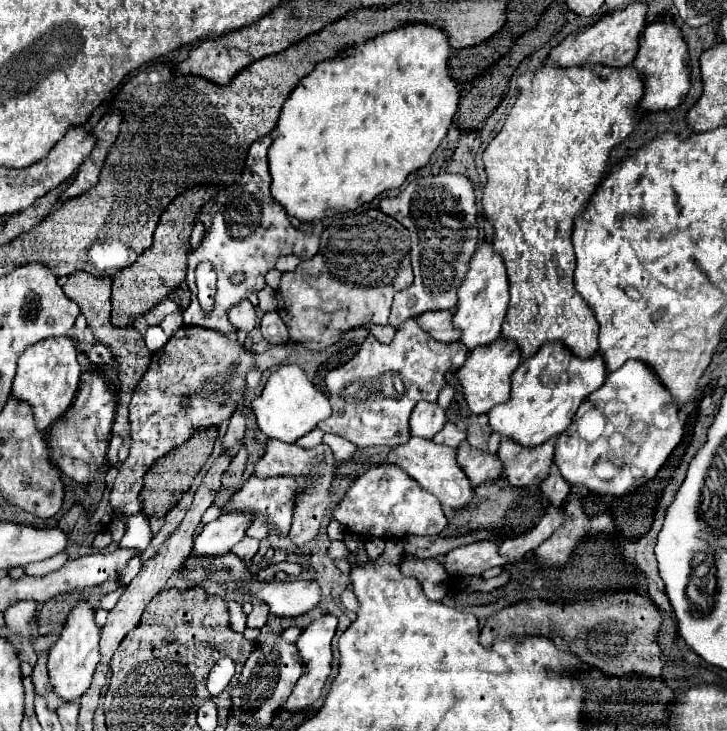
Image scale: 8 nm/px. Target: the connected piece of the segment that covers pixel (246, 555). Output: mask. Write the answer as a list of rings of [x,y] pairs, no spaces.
[[[245,537],[245,539],[241,539],[241,543],[237,543],[237,547],[233,547],[231,553],[235,553],[239,559],[253,559],[257,549],[259,549],[259,541]]]

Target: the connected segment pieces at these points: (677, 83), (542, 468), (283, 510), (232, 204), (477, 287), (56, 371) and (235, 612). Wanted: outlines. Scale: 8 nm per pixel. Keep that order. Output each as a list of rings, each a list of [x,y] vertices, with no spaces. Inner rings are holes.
[[[651,23],[639,37],[639,51],[633,67],[643,75],[643,97],[639,99],[641,111],[663,111],[677,107],[689,91],[689,53],[681,31],[673,23]]]
[[[501,439],[497,457],[503,463],[503,477],[513,487],[539,485],[549,475],[549,467],[553,463],[553,449],[555,439],[549,439],[549,443],[533,449],[517,447],[517,443]]]
[[[251,477],[239,491],[235,491],[229,501],[221,507],[221,513],[245,511],[249,515],[267,517],[271,527],[279,537],[285,537],[291,527],[293,495],[297,485],[289,477],[257,479]]]
[[[271,135],[257,139],[249,147],[249,155],[245,161],[243,175],[239,183],[233,187],[225,187],[219,191],[217,197],[207,201],[199,213],[199,219],[205,225],[205,237],[197,251],[189,255],[189,269],[187,269],[187,283],[191,291],[191,303],[183,309],[183,323],[197,325],[205,329],[213,329],[219,333],[233,333],[235,327],[227,319],[227,311],[237,305],[239,301],[247,299],[249,293],[261,291],[265,287],[265,273],[275,267],[277,257],[281,255],[297,255],[299,259],[311,259],[319,249],[319,237],[313,233],[303,233],[289,223],[287,211],[273,199],[269,185],[269,163],[267,151],[273,143]],[[201,261],[209,261],[217,271],[217,295],[215,295],[215,309],[209,315],[203,315],[199,301],[197,301],[197,285],[195,285],[195,269]],[[243,275],[241,283],[231,283],[231,277]]]
[[[485,241],[477,245],[475,255],[469,263],[469,271],[465,275],[463,285],[457,291],[459,303],[453,315],[453,327],[461,331],[461,343],[471,351],[475,347],[489,345],[501,337],[501,325],[509,305],[509,285],[503,259],[493,251],[493,247]]]
[[[51,337],[31,345],[17,365],[17,375],[13,379],[13,395],[27,401],[33,407],[35,425],[39,431],[47,431],[73,403],[79,389],[81,365],[77,361],[77,349],[69,337]]]
[[[229,601],[229,615],[231,615],[231,619],[229,619],[231,629],[237,631],[237,633],[243,633],[243,631],[247,629],[247,623],[245,623],[247,615],[243,613],[241,603],[237,603],[237,601]]]

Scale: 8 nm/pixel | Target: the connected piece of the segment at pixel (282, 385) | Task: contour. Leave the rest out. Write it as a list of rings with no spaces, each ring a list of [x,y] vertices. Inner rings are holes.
[[[297,365],[279,367],[267,379],[263,393],[257,399],[253,399],[251,409],[255,413],[259,429],[269,439],[279,439],[285,443],[295,443],[299,437],[313,431],[319,421],[323,421],[325,417],[331,415],[331,405],[329,405],[327,395],[317,391]]]

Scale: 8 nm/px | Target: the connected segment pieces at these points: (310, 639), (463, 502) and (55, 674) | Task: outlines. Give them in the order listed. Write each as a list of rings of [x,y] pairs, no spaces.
[[[325,615],[323,619],[313,621],[311,625],[307,625],[301,631],[295,645],[297,645],[297,651],[299,651],[299,655],[303,659],[303,675],[299,677],[297,685],[293,687],[293,691],[289,695],[289,701],[283,703],[285,711],[297,713],[297,711],[313,705],[321,697],[323,687],[325,687],[325,683],[327,683],[327,679],[331,675],[331,669],[333,669],[331,667],[331,661],[333,661],[333,657],[331,657],[331,639],[335,635],[335,629],[337,629],[337,617],[335,615]]]
[[[411,437],[405,445],[391,447],[391,451],[385,457],[385,463],[405,469],[405,473],[413,481],[417,481],[425,491],[433,493],[445,507],[459,509],[459,507],[467,507],[473,501],[473,487],[469,485],[467,477],[461,473],[461,467],[455,461],[455,453],[457,453],[457,449],[453,449],[453,447],[437,445],[429,439]]]
[[[81,599],[67,615],[59,639],[49,649],[49,663],[47,663],[49,677],[55,693],[61,699],[77,701],[91,685],[91,677],[99,663],[99,639],[101,639],[101,627],[95,621],[95,607],[89,601]]]

